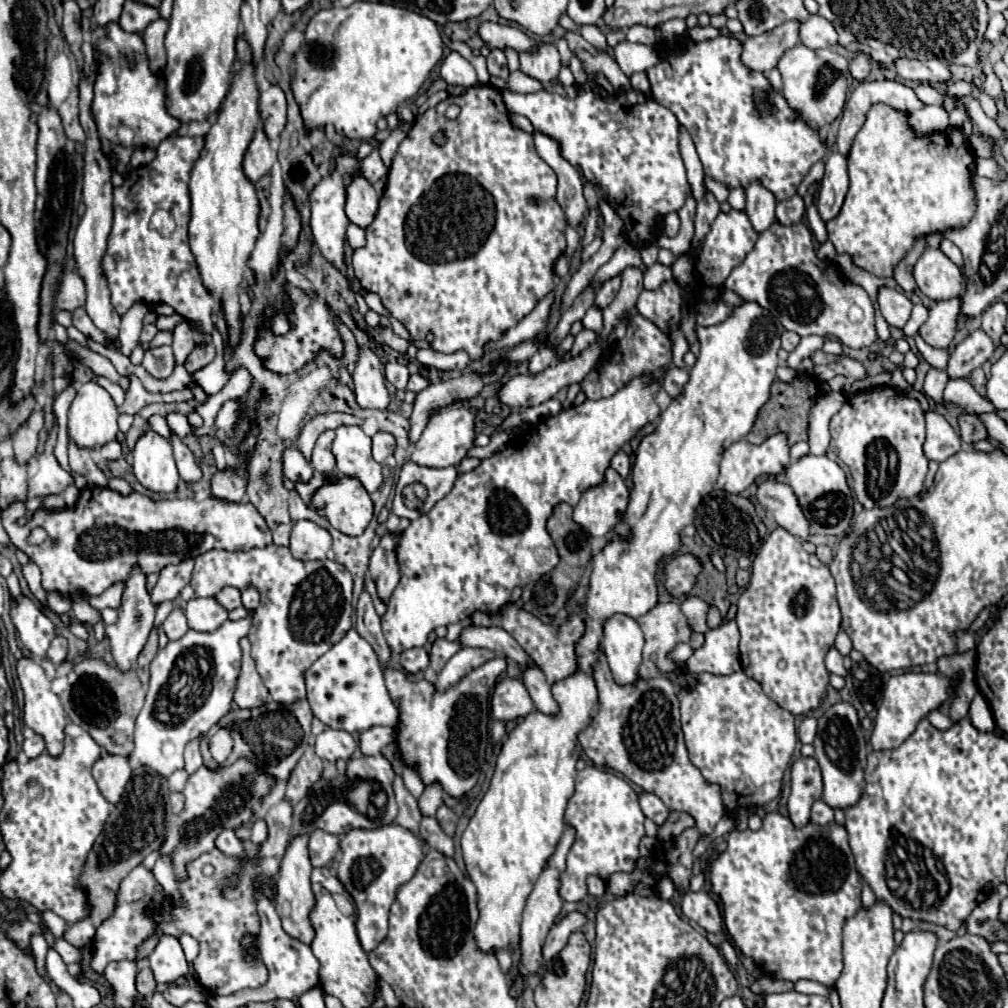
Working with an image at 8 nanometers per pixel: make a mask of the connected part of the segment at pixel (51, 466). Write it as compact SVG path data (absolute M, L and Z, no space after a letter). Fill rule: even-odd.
M54 425L50 435L48 435L48 441L44 445L44 453L40 455L38 459L38 471L30 477L30 491L28 491L28 497L36 497L36 495L56 495L56 493L62 493L66 485L74 483L70 473L64 471L52 449L54 449L54 443L56 443L56 431L58 427Z

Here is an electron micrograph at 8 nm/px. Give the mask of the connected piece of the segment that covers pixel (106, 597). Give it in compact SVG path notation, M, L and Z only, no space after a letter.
M114 583L106 593L102 593L100 597L92 597L92 599L88 599L88 601L90 601L90 605L96 607L98 611L102 611L102 609L106 609L106 607L118 609L118 607L120 607L120 599L122 599L124 589L126 589L124 583Z

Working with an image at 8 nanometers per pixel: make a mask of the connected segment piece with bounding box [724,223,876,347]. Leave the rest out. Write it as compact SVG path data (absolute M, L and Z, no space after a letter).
M804 223L770 225L760 233L754 249L732 269L724 281L744 301L754 301L770 311L788 331L806 335L832 335L846 347L870 347L876 341L874 305L870 295L848 281L832 261L822 261L814 253L812 233Z

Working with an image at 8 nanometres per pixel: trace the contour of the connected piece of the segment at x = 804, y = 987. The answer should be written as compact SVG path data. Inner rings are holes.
M798 981L798 983L794 985L794 989L796 989L798 993L808 993L808 995L817 994L825 997L828 997L832 990L822 985L822 983L814 983L814 981Z

